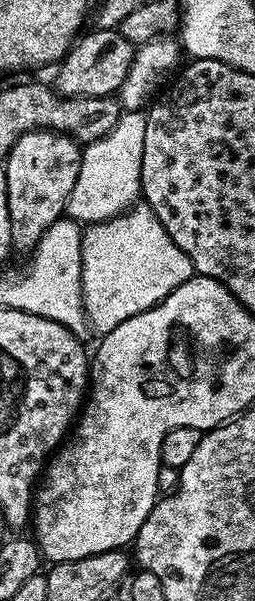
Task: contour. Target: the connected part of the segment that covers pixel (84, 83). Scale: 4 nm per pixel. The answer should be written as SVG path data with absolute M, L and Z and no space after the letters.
M91 29L91 32L89 31L82 37L76 38L71 50L58 64L59 72L55 75L53 87L60 95L68 97L73 95L77 97L114 96L125 81L125 73L129 73L129 65L133 65L136 44L128 41L118 29L109 31Z

